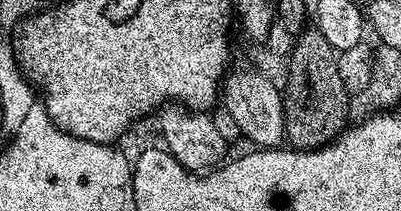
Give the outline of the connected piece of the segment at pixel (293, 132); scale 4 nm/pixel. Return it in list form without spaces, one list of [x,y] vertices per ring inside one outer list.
[[[305,28],[295,35],[288,63],[288,90],[283,91],[286,142],[294,150],[317,150],[337,141],[348,129],[350,93],[339,75],[338,52],[323,30]]]

